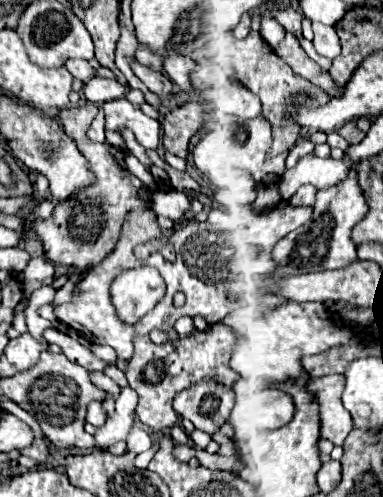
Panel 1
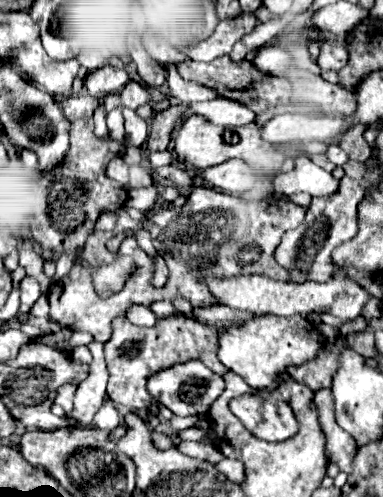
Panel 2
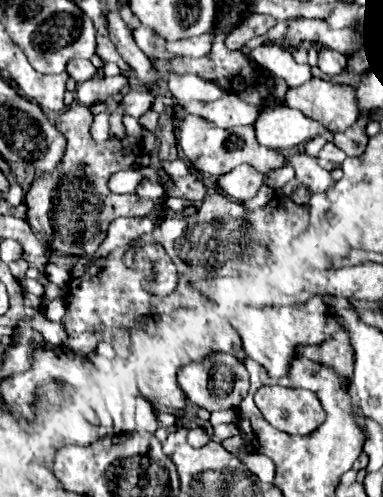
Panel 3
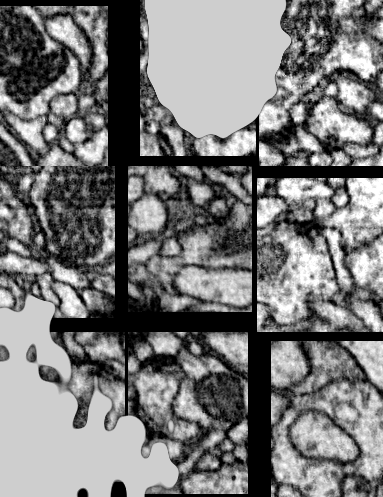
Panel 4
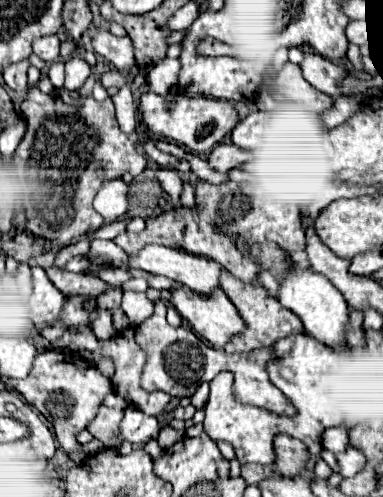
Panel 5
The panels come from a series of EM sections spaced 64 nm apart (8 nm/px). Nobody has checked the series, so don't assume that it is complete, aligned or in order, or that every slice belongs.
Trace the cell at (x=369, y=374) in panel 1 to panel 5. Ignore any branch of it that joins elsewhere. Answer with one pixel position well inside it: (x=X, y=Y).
(x=326, y=316)

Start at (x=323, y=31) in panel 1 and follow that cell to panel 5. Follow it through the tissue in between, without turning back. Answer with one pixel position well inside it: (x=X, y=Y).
(x=323, y=75)

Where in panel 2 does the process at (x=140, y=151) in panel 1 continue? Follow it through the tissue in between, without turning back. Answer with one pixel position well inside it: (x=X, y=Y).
(x=115, y=121)

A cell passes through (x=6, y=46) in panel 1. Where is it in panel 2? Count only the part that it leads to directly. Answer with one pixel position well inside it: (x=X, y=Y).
(x=17, y=39)

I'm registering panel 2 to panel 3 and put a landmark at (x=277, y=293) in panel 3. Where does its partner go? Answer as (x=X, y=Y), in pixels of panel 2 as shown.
(x=258, y=308)

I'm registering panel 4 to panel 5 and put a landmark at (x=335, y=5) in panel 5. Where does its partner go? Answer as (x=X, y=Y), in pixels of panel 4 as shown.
(x=376, y=34)

